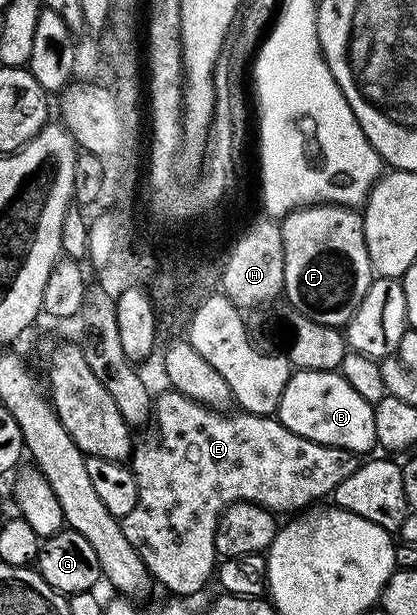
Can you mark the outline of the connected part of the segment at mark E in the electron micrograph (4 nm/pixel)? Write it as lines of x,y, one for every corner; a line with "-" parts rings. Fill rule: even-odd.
176,391
168,392
159,395
157,393
152,402
151,425
157,428
157,441
138,440
131,450
131,472
137,483
137,505
132,507
125,517
120,518
120,523
123,527
123,535
127,535
127,543
131,543
131,547
135,547
139,559
143,559
150,578
156,584
158,581
174,598
190,599
189,597
195,596
208,581
211,581
219,564
217,548
215,547
215,531
217,530
217,521
223,515
223,511
227,511
227,507
240,501
250,501
256,505
262,505
264,509
270,509
274,515
282,515
281,513
293,515
298,511
308,510
314,503
320,502
317,501
320,497
328,498
333,489
339,487
339,483
343,483
343,479
347,475
351,475
357,470
359,457
358,454
346,449
336,449
330,445
320,445
311,439
303,439
299,435
287,431
287,427
283,427
276,416
244,411
225,413
229,411
218,411
216,408
201,405
195,399

